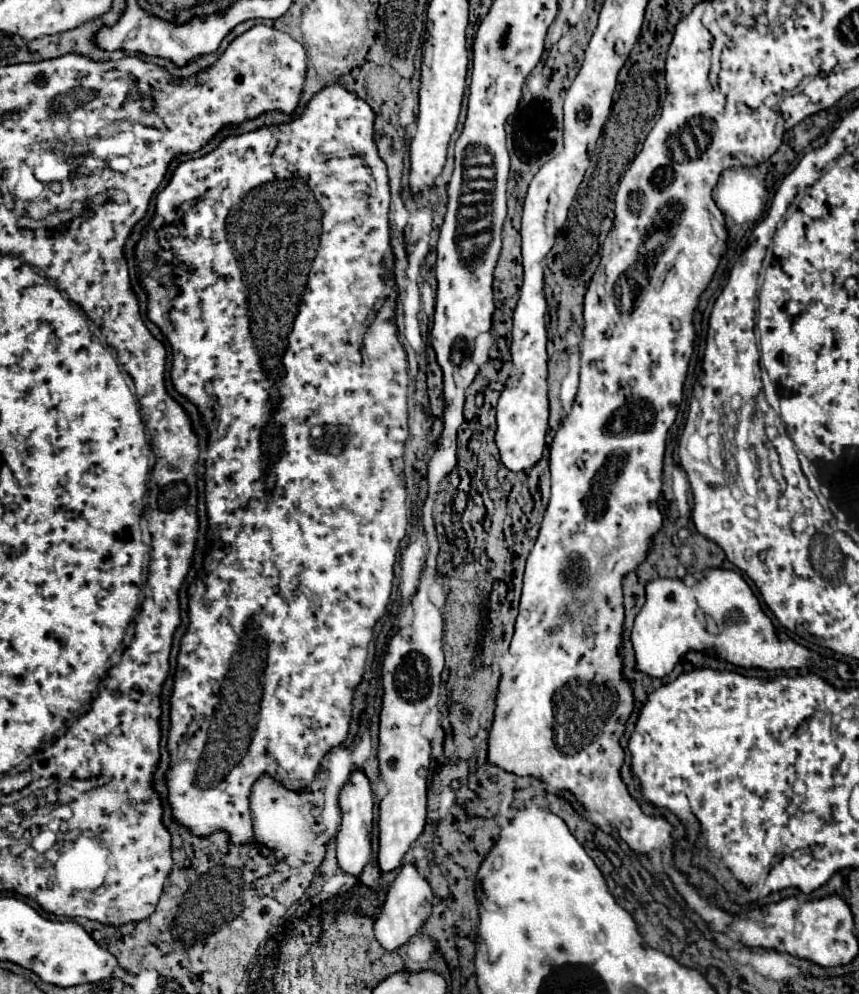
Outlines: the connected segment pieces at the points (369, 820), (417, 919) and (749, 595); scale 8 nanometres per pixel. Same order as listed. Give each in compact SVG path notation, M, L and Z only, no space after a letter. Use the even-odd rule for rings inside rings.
M363 771L351 773L349 781L341 789L339 807L343 813L343 821L337 833L337 861L345 873L359 877L371 859L371 827L373 827L373 791Z
M403 865L397 879L393 881L387 901L383 905L381 917L375 921L375 937L381 943L385 951L395 951L401 945L405 945L411 937L415 937L421 929L421 925L429 919L433 911L433 891L427 883L427 879L417 871L415 865Z
M711 567L707 573L691 587L687 587L681 579L655 579L645 587L645 605L641 615L637 615L631 632L631 642L637 659L645 661L645 673L653 677L665 677L673 671L677 661L687 651L705 651L725 659L727 663L739 667L759 667L767 671L775 669L803 669L811 665L809 649L795 643L791 637L777 637L771 619L763 613L759 599L747 585L741 573L731 569Z

